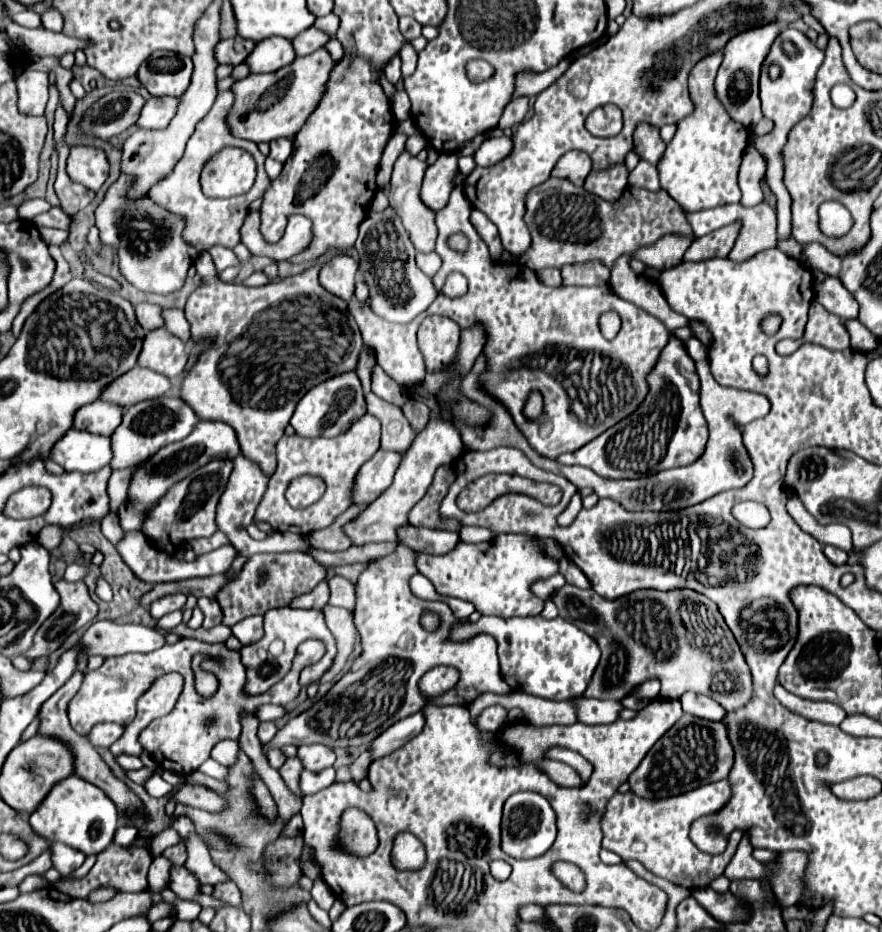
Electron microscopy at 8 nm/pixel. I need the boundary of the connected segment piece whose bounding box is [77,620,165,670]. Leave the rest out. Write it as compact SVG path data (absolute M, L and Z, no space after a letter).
M109 620L93 622L83 634L85 652L79 658L81 670L87 664L87 656L121 656L129 652L151 652L165 644L165 636L161 636L155 628L141 624L117 624Z

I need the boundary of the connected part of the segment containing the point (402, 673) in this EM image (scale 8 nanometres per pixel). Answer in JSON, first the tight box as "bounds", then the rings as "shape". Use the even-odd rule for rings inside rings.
{"bounds":[263,544,513,752],"shape":[[[399,544],[397,550],[381,560],[375,560],[373,564],[369,564],[357,584],[355,584],[355,596],[357,596],[357,602],[355,602],[355,610],[353,610],[353,616],[355,616],[355,626],[361,634],[361,646],[363,646],[363,654],[353,662],[351,670],[327,692],[327,696],[323,696],[319,702],[313,704],[313,708],[309,708],[307,712],[299,714],[297,718],[289,720],[285,728],[281,728],[275,738],[263,746],[263,752],[267,748],[281,748],[285,744],[293,744],[293,746],[303,746],[303,744],[313,744],[313,742],[319,742],[319,744],[325,744],[329,748],[339,748],[339,746],[367,746],[371,744],[381,732],[385,732],[389,726],[393,726],[395,722],[419,712],[423,706],[425,706],[425,698],[421,696],[421,690],[417,686],[419,678],[439,666],[439,664],[445,664],[445,666],[455,666],[459,672],[461,672],[461,678],[459,678],[459,684],[455,688],[451,688],[449,692],[445,692],[443,696],[437,698],[437,704],[461,704],[461,706],[469,706],[477,696],[485,694],[485,692],[495,692],[495,694],[511,694],[513,688],[501,678],[499,674],[499,660],[497,660],[497,642],[493,640],[493,636],[475,636],[467,642],[451,642],[447,636],[449,636],[449,628],[459,622],[451,608],[445,604],[445,602],[427,602],[427,600],[421,600],[417,598],[411,588],[409,588],[409,578],[413,574],[417,574],[417,566],[415,566],[415,560],[417,560],[417,552],[411,550],[409,546],[403,546]],[[423,612],[435,612],[439,616],[439,628],[429,632],[421,626],[421,614]]]}

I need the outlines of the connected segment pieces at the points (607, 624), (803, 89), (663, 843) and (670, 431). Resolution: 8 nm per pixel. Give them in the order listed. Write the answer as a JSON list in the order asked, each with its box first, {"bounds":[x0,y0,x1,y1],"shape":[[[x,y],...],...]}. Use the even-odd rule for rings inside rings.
[{"bounds":[551,584,753,712],"shape":[[[565,584],[551,596],[551,600],[559,610],[559,616],[563,620],[569,620],[577,628],[589,632],[589,636],[593,636],[599,642],[599,648],[603,652],[601,664],[597,666],[597,672],[593,674],[589,688],[583,692],[583,698],[619,702],[643,682],[659,680],[661,696],[665,700],[677,700],[683,692],[693,690],[711,696],[727,712],[749,704],[753,688],[739,688],[741,684],[739,662],[725,660],[729,656],[719,652],[717,642],[711,642],[713,640],[711,634],[717,636],[717,632],[721,632],[721,636],[725,636],[727,624],[723,616],[719,614],[717,606],[711,600],[693,590],[687,592],[689,594],[685,598],[685,590],[673,590],[673,592],[645,590],[645,592],[633,592],[617,600],[605,600],[593,590],[579,590],[573,588],[571,584]],[[697,628],[707,628],[707,630],[711,628],[709,634],[701,636],[703,640],[699,642],[699,646],[691,642],[691,638],[687,638],[687,632],[689,636],[697,636]],[[719,672],[723,674],[721,686],[711,688],[711,682]]]},{"bounds":[755,28,825,238],"shape":[[[785,28],[777,40],[773,42],[773,48],[769,50],[769,56],[763,62],[761,68],[761,102],[763,102],[763,116],[771,118],[775,122],[775,128],[767,136],[755,138],[755,148],[765,156],[767,160],[767,184],[777,196],[777,234],[779,238],[791,236],[791,196],[783,184],[783,146],[787,142],[789,130],[803,120],[811,106],[813,106],[813,86],[819,66],[823,64],[825,54],[799,30]]]},{"bounds":[603,780,743,890],"shape":[[[719,780],[715,784],[689,790],[685,794],[667,796],[667,798],[641,798],[633,792],[615,794],[613,800],[609,800],[609,808],[603,816],[603,848],[619,854],[623,862],[637,860],[641,862],[649,872],[655,876],[661,876],[677,886],[685,886],[691,890],[709,886],[717,876],[723,874],[725,866],[733,858],[743,832],[735,830],[733,838],[729,840],[727,850],[721,856],[711,856],[701,852],[695,844],[689,840],[689,826],[693,820],[701,816],[709,816],[719,812],[731,798],[731,784],[729,780]]]},{"bounds":[557,336,707,478],"shape":[[[671,336],[657,366],[649,374],[649,394],[641,408],[577,452],[561,454],[557,460],[561,464],[587,466],[603,478],[653,476],[667,468],[691,464],[701,456],[707,440],[705,418],[701,416],[697,392],[699,376],[695,372],[695,362],[685,352],[683,342]]]}]

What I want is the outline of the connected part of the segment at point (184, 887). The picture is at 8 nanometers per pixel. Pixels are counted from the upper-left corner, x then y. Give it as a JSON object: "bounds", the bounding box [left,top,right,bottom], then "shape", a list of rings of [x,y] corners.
{"bounds":[167,866,227,908],"shape":[[[171,866],[169,870],[169,884],[167,884],[175,894],[177,898],[181,900],[191,900],[191,902],[197,902],[201,908],[225,908],[227,904],[221,902],[221,900],[215,900],[213,896],[205,896],[205,894],[199,894],[201,892],[201,882],[199,878],[189,872],[185,866]]]}

